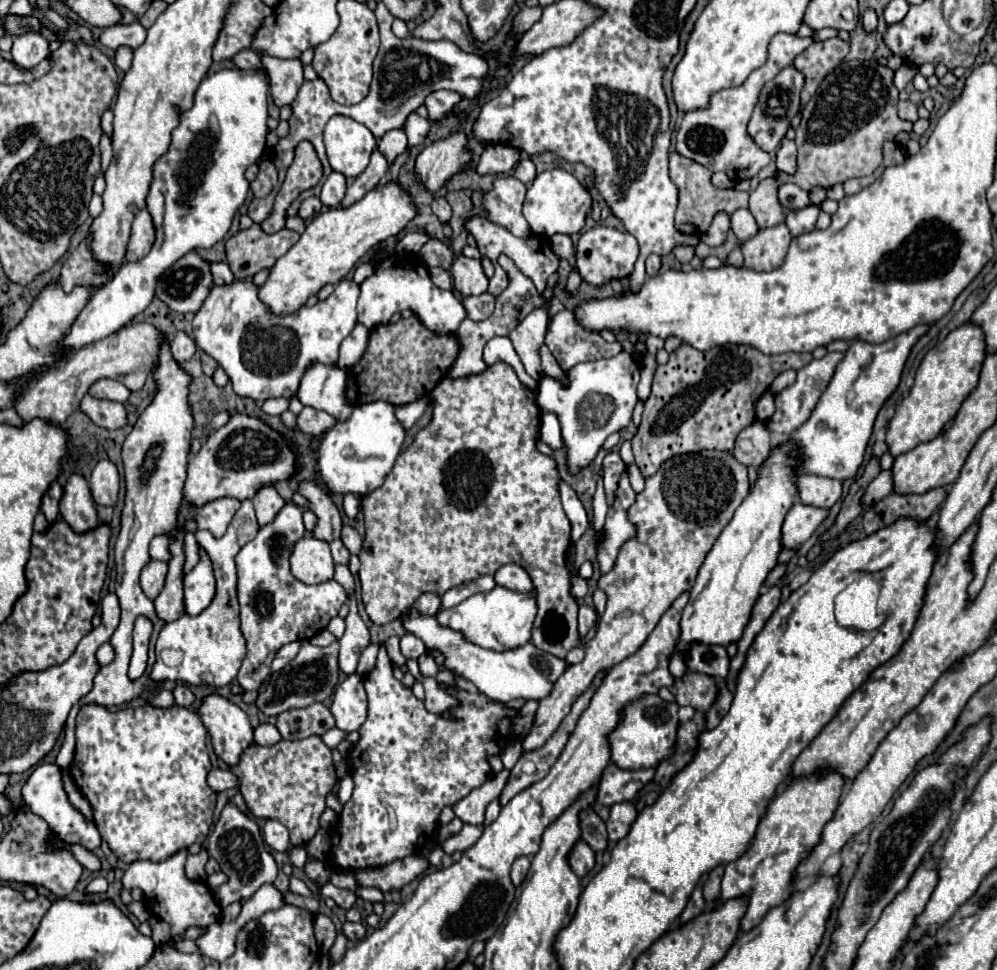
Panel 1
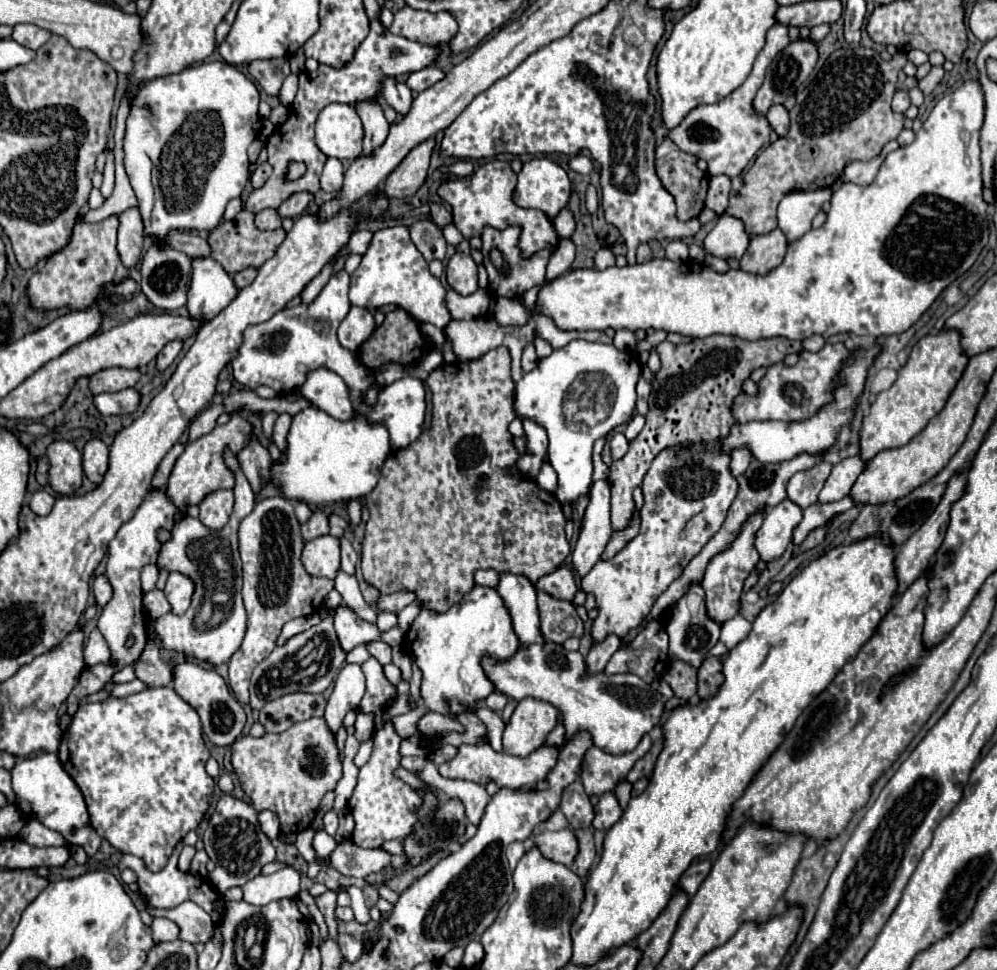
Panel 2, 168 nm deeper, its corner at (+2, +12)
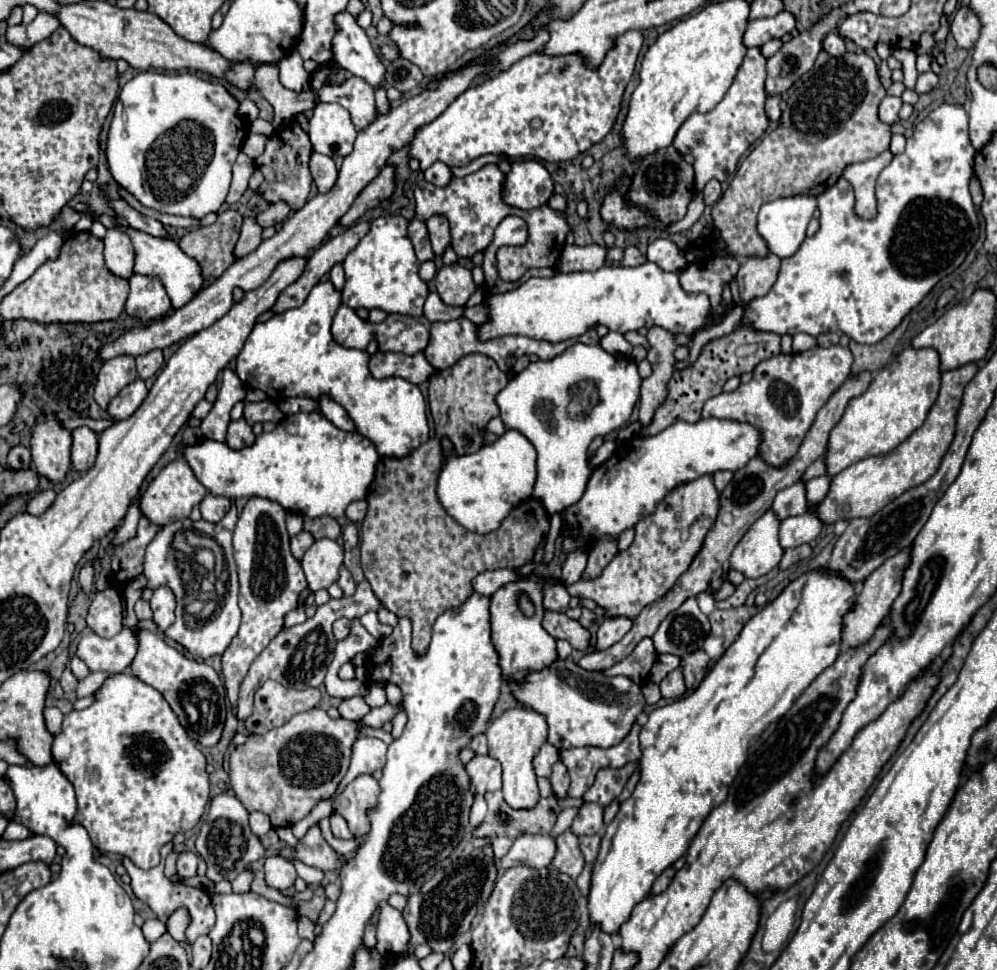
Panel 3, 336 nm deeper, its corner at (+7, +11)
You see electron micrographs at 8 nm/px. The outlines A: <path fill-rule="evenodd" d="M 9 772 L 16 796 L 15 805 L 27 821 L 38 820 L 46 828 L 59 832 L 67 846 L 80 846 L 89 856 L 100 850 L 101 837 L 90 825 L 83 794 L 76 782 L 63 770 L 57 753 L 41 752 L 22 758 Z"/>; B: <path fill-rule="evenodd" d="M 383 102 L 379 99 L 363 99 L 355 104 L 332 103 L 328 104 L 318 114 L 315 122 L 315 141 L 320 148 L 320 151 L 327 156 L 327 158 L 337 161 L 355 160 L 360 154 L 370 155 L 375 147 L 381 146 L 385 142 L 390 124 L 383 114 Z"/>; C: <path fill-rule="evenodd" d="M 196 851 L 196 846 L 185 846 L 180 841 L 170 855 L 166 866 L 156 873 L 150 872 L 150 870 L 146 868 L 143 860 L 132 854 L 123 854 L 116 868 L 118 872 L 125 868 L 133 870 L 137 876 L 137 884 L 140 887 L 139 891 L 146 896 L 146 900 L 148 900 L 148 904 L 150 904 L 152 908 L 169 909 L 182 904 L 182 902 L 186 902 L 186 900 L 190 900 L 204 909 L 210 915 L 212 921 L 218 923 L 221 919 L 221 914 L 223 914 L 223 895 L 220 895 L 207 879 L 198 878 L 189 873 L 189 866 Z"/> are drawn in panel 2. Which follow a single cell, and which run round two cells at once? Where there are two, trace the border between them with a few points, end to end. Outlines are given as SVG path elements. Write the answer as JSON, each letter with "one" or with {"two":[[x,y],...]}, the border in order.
{"A":"one","B":{"two":[[353,105],[352,107],[362,125],[362,153]]},"C":{"two":[[183,845],[176,864],[182,871],[188,873]]}}

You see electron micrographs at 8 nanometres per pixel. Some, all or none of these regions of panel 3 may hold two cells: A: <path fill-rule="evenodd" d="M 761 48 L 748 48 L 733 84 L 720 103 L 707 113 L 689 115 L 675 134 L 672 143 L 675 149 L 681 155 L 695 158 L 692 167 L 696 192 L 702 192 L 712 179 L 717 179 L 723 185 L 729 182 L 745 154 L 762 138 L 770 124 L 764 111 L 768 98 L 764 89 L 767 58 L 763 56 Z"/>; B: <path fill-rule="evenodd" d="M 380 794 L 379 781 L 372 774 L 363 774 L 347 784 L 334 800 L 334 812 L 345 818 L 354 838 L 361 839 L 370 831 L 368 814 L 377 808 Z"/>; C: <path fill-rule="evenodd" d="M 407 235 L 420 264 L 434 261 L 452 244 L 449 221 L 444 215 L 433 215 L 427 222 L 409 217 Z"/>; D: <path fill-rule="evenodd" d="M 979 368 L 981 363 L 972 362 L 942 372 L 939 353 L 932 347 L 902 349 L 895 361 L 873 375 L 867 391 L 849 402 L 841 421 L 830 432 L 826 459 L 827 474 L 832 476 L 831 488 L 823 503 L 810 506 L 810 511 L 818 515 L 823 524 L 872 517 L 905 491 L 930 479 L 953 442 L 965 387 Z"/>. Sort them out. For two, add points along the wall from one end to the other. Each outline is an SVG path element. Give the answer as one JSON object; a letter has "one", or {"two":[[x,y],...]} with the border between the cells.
{"A":"one","B":"one","C":{"two":[[426,222],[425,226],[429,241],[436,255]]},"D":{"two":[[942,372],[934,403],[924,421],[910,435],[888,452],[865,456],[832,476]]}}

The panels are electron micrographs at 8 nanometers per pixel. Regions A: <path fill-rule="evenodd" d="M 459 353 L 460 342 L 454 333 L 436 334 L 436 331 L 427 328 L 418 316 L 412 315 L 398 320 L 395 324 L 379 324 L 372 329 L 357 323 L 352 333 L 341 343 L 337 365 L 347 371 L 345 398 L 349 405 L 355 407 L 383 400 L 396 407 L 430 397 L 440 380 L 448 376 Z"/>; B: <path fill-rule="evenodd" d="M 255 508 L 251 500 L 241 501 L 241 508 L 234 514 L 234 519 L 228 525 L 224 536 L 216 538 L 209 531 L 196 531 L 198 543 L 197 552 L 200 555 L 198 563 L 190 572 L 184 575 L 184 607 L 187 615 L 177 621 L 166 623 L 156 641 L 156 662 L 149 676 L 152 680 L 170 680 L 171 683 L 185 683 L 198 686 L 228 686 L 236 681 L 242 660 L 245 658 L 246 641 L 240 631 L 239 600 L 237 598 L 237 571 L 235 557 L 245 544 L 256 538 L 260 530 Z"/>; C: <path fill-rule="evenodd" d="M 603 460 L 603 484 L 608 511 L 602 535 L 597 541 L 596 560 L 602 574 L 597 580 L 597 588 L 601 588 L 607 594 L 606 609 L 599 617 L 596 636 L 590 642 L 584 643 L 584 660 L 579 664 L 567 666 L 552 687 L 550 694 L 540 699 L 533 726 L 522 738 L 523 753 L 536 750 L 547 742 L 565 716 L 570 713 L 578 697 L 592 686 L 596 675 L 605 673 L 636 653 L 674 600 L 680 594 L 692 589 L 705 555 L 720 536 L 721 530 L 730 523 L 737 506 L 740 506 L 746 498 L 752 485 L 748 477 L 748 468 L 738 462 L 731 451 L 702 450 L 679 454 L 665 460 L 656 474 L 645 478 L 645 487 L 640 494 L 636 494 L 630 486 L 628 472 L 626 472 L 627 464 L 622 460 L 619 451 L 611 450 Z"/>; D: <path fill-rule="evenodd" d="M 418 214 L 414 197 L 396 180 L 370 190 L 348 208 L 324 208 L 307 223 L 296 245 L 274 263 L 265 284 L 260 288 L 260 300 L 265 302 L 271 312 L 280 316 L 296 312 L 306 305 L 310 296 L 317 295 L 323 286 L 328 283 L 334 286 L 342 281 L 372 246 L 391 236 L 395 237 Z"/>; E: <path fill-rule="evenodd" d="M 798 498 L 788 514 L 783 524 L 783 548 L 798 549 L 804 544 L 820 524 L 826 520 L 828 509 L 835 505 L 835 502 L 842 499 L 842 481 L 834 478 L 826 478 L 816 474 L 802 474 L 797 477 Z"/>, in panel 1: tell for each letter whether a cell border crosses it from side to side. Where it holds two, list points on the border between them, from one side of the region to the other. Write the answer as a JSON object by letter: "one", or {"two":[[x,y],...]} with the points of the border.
{"A":{"two":[[369,329],[363,353],[346,370]]},"B":{"two":[[198,546],[201,546],[211,559],[216,588],[208,607],[195,615],[187,615]]},"C":{"two":[[636,494],[626,513],[634,526],[634,533],[619,548],[611,568],[602,575]]},"D":"one","E":{"two":[[798,499],[804,503],[810,503],[827,509]]}}

